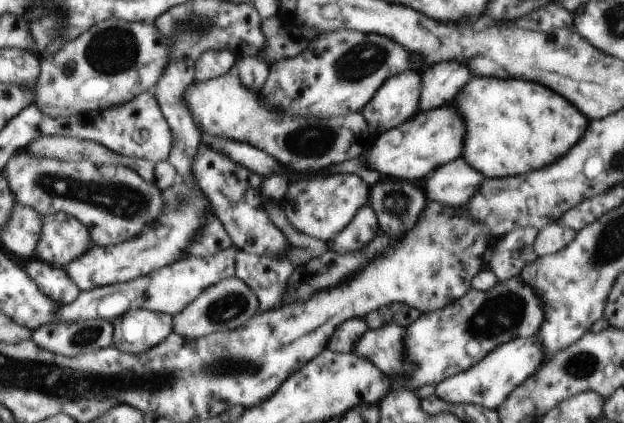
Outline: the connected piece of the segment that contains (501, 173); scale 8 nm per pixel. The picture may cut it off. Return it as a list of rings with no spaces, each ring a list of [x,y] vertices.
[[[474,77],[470,79],[462,91],[456,95],[456,99],[452,101],[456,111],[460,113],[460,117],[464,117],[464,127],[466,127],[466,133],[463,133],[464,139],[462,140],[462,159],[472,167],[476,169],[478,173],[482,173],[484,177],[510,177],[510,175],[520,175],[520,173],[526,173],[526,171],[534,171],[534,169],[540,169],[548,163],[552,163],[554,159],[558,159],[560,155],[564,155],[584,133],[588,121],[584,119],[584,115],[580,115],[580,111],[570,105],[564,97],[556,95],[554,91],[538,85],[538,83],[528,83],[528,81],[516,81],[516,79],[498,79],[498,77]]]

